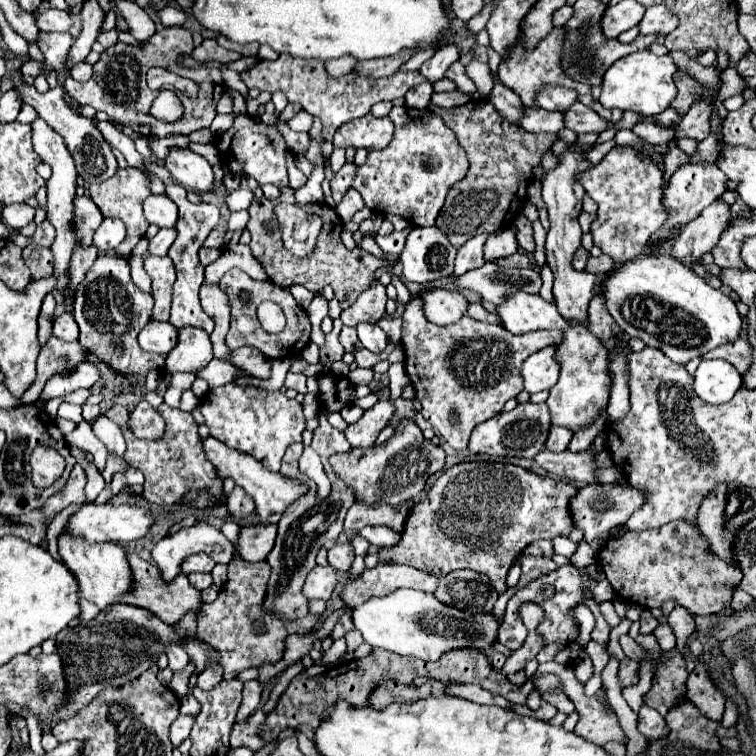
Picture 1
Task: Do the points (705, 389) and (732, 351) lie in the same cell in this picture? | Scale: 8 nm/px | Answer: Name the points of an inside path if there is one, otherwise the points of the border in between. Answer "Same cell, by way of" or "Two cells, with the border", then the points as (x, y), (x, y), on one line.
Two cells, with the border (702, 360), (723, 359), (724, 361), (730, 362), (739, 371), (739, 374), (742, 375)

